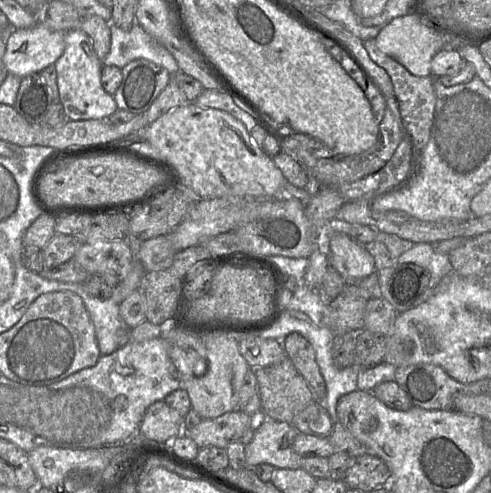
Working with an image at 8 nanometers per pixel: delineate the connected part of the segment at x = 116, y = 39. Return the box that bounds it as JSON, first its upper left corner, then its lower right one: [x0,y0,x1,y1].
[103,17,179,74]

